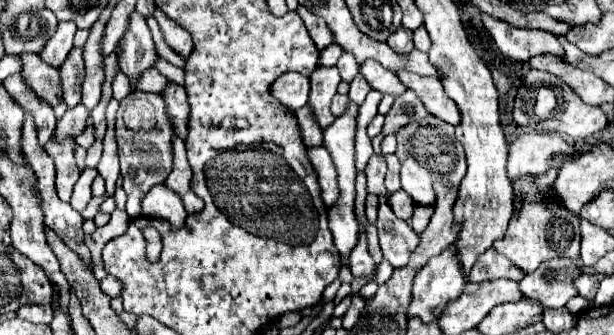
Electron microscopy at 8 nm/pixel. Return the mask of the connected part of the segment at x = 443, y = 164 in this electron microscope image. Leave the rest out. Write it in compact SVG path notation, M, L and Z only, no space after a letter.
M436 118L428 120L426 124L410 122L400 128L398 136L398 150L396 156L402 164L402 188L412 196L416 204L434 204L434 182L452 182L460 184L466 176L466 158L464 148L454 136L454 126L446 122L438 122Z

